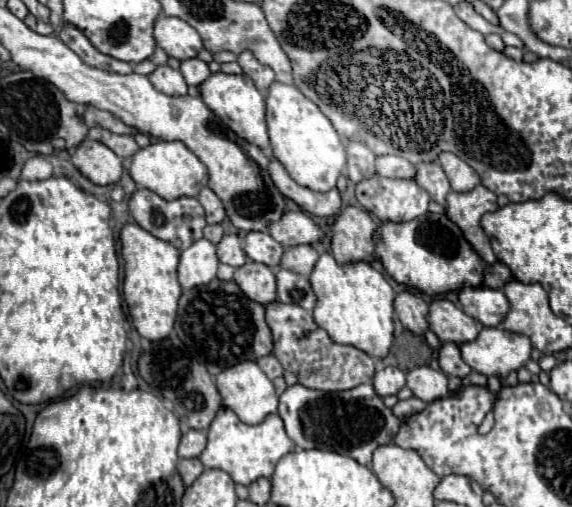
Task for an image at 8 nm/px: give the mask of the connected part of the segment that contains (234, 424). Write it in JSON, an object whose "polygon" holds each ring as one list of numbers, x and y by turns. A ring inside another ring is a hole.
{"polygon":[[225,406,219,408,217,416,213,418,209,430,207,430,207,446,201,452,199,460,205,468,219,468,227,472,237,484,249,486,259,476,271,476,275,470,275,464,279,458,287,452,291,452,293,442,289,440,283,420,277,414,269,414,261,424,249,426,237,418,237,414]]}

